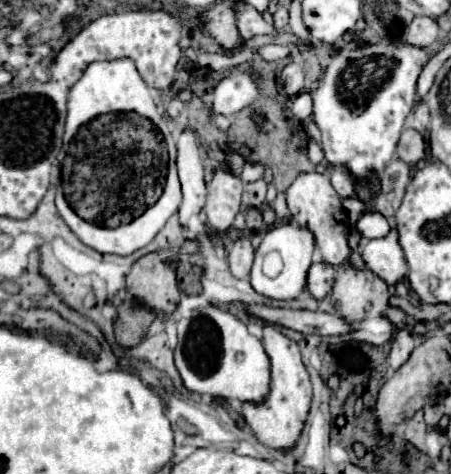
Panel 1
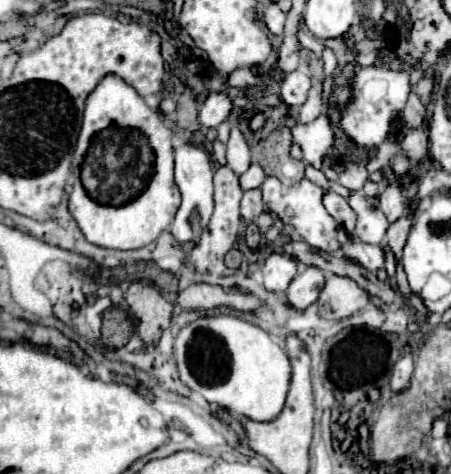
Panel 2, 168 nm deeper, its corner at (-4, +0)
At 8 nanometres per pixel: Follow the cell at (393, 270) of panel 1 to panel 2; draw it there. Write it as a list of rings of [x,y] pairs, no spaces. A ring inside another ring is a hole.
[[[347,241],[345,245],[341,245],[345,255],[349,259],[355,259],[359,265],[363,265],[369,271],[377,271],[381,267],[385,267],[385,251],[381,245],[369,245],[369,243],[361,243],[361,241]]]

